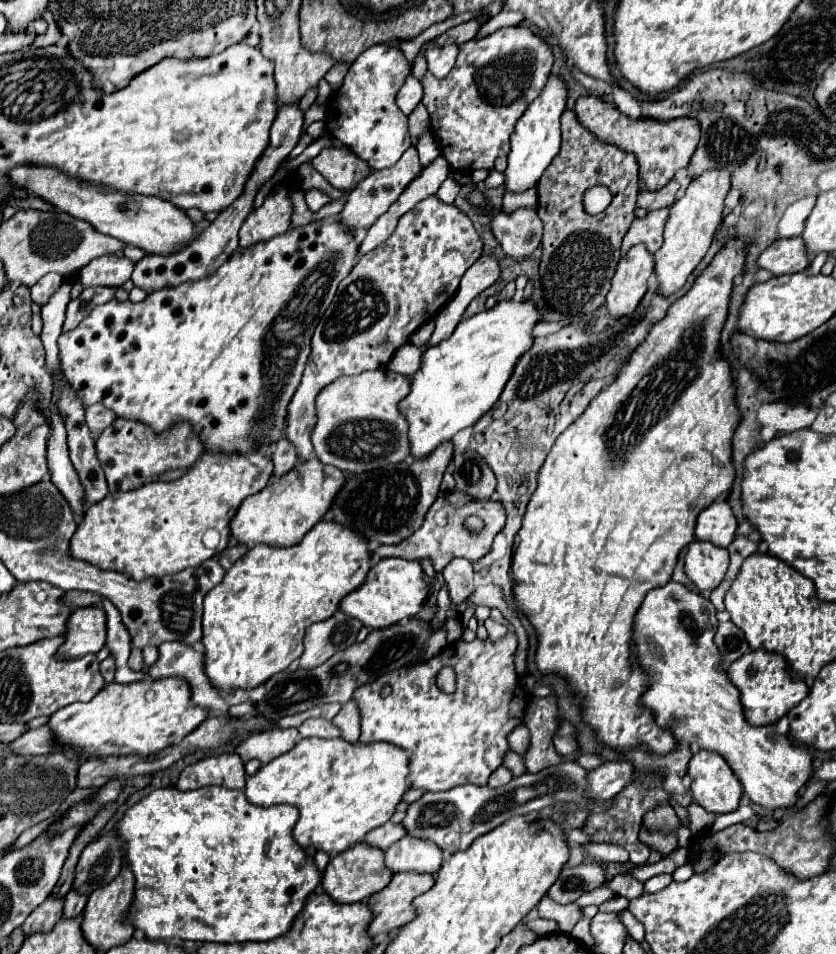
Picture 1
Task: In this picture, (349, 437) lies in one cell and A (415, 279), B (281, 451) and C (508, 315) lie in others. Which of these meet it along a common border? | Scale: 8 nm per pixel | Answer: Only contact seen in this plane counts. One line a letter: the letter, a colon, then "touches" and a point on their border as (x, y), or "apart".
A: touches (322, 389)
B: apart
C: touches (404, 416)

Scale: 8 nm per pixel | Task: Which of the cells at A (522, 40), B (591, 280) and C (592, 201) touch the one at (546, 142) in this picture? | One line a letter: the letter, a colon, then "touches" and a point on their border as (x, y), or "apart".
A: touches (524, 112)
B: touches (557, 153)
C: apart

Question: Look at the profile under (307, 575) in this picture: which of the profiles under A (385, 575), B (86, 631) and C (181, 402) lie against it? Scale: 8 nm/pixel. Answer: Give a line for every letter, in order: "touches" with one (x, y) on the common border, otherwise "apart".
A: touches (354, 588)
B: apart
C: apart

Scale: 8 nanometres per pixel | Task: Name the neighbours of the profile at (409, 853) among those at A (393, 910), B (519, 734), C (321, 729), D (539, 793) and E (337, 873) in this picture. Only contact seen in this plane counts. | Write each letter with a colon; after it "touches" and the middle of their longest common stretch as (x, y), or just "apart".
A: touches (413, 871)
B: apart
C: apart
D: touches (428, 840)
E: touches (385, 865)

